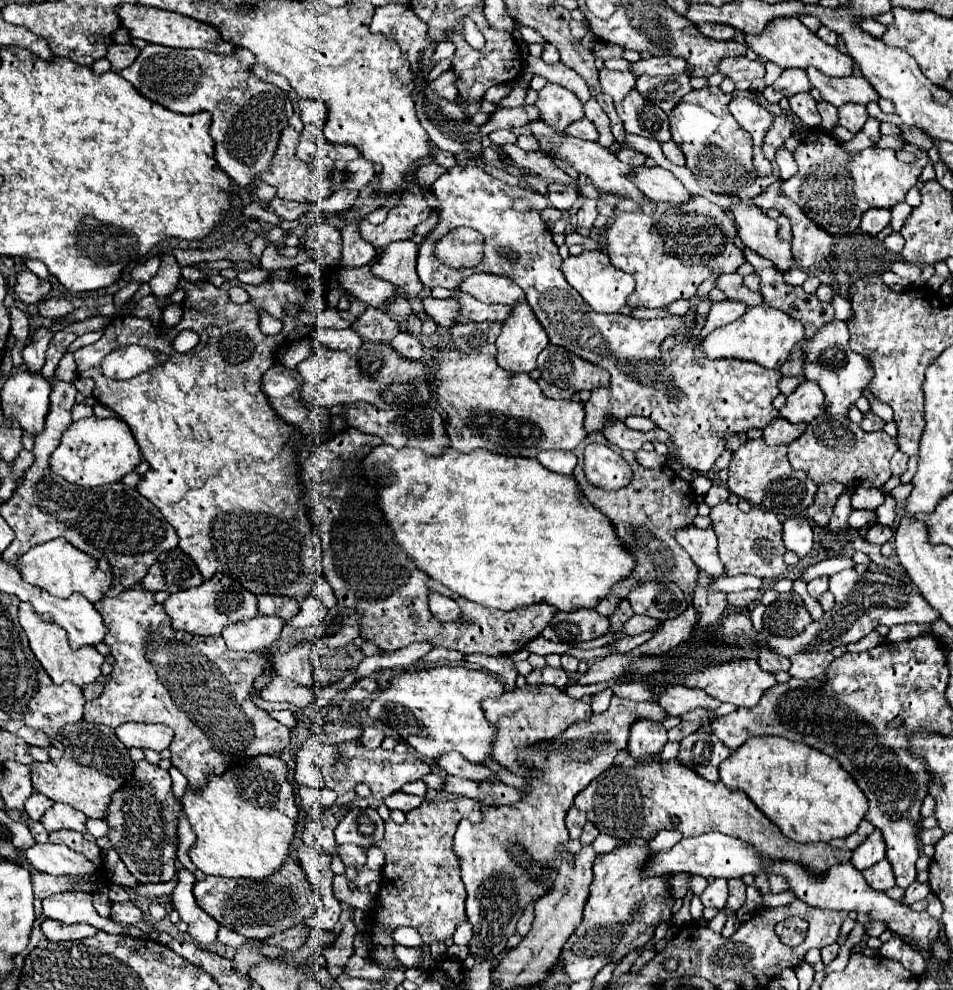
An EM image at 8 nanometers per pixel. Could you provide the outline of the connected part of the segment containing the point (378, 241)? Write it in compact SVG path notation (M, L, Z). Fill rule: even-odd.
M413 182L411 188L405 190L401 204L391 208L389 218L383 224L371 224L371 222L361 222L361 238L365 238L369 244L373 244L377 250L383 248L385 244L391 244L395 240L405 240L413 236L413 228L427 220L431 214L431 208L425 202L423 190Z

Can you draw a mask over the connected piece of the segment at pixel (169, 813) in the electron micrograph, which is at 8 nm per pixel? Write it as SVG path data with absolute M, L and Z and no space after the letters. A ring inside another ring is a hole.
M145 758L133 766L133 782L125 782L119 790L113 792L107 816L103 818L109 824L107 838L111 840L115 852L121 856L129 872L141 884L149 882L167 882L175 876L175 852L177 852L177 826L181 804L173 796L171 776L167 770L157 764L147 762Z

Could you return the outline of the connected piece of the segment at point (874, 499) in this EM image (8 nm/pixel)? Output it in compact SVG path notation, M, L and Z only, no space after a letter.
M855 488L851 494L851 506L859 510L875 510L879 504L883 504L883 492L877 488Z

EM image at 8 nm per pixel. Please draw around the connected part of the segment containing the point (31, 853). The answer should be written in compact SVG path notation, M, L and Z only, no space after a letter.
M33 844L23 856L41 872L51 876L93 876L97 874L97 866L87 860L83 854L73 852L65 844Z

